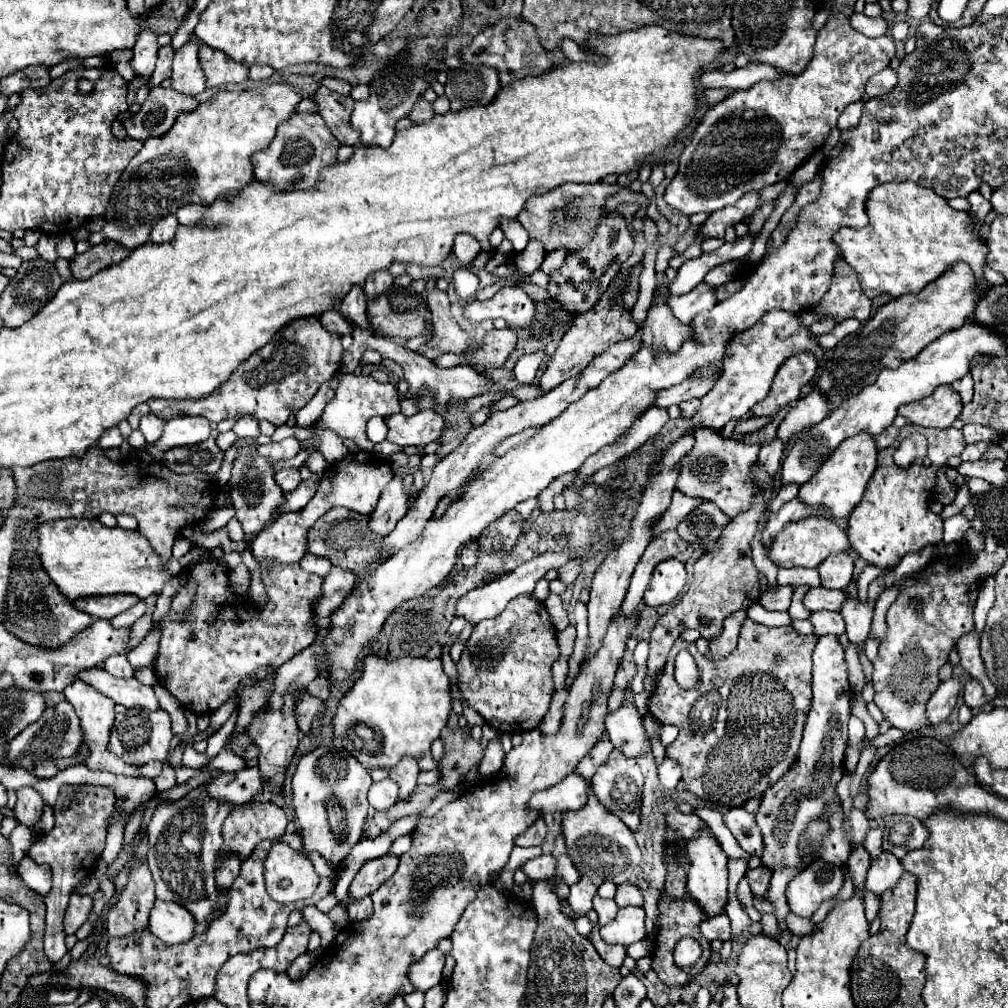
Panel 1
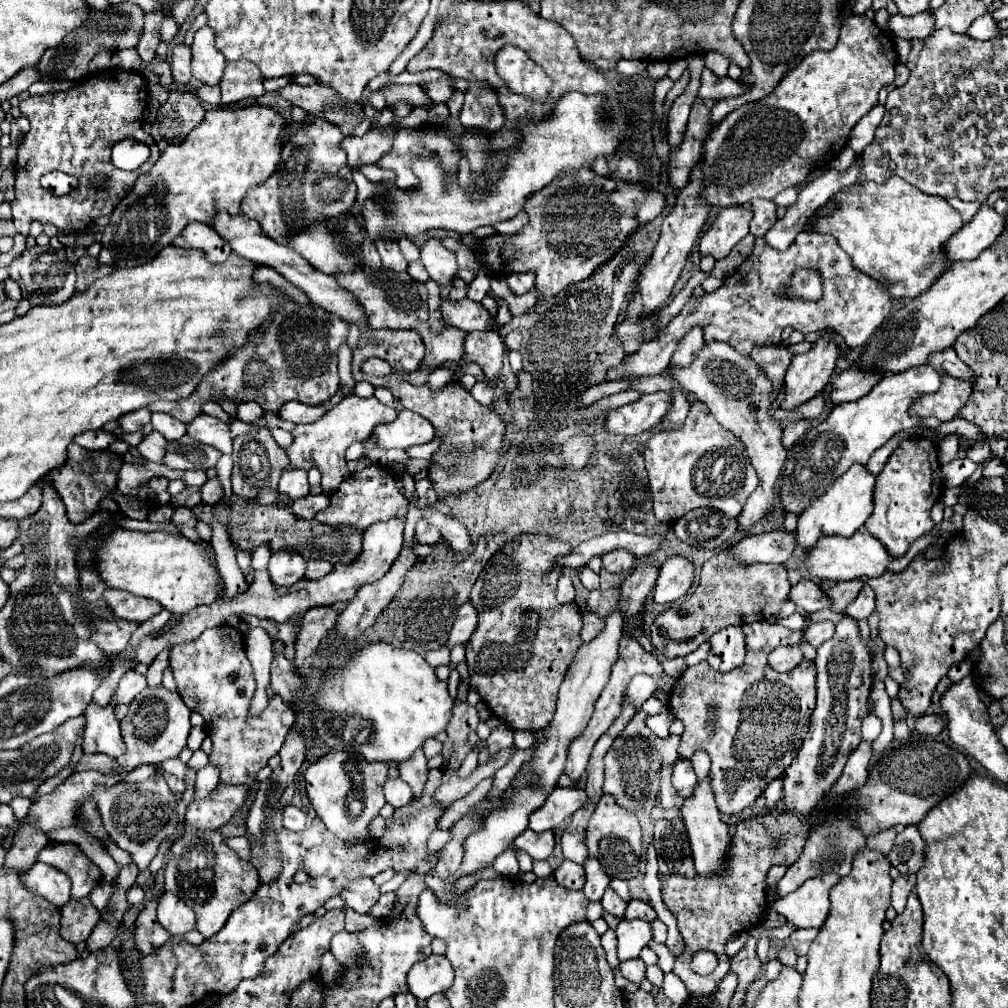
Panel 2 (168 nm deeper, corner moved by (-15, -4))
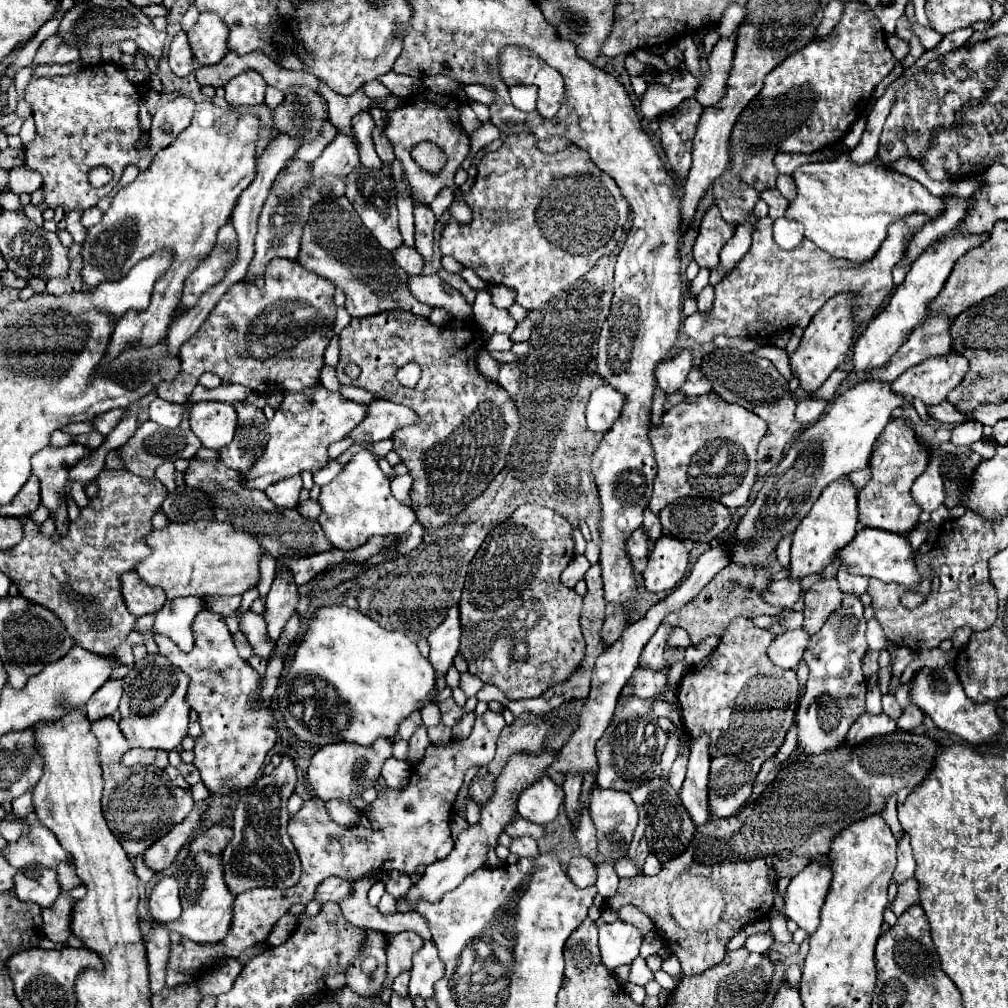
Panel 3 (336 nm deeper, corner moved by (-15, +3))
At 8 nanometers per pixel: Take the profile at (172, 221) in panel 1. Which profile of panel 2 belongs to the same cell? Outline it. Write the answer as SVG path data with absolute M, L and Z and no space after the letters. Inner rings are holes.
M188 223L188 227L184 227L184 231L174 239L174 245L184 249L200 249L204 251L206 259L214 263L226 261L232 253L228 243L210 225L204 223Z

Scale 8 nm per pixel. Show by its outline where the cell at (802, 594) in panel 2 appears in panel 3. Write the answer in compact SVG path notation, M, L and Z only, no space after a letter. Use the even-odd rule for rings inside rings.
M796 580L770 582L768 588L764 588L764 592L760 594L760 598L782 610L792 608L794 602L798 602L798 598L800 598L800 584Z

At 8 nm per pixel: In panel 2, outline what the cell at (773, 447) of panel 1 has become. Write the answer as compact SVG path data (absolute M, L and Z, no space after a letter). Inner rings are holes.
M802 419L802 421L790 421L786 423L784 427L784 435L782 435L782 443L786 449L792 449L794 443L804 435L804 431L810 427L810 421L808 419Z

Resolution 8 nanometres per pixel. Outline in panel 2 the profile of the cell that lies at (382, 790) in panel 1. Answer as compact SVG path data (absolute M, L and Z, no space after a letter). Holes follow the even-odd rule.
M400 777L396 779L388 779L384 783L384 795L386 795L386 801L392 805L392 807L404 807L408 805L414 797L412 797L412 789L408 787L408 783L404 783Z

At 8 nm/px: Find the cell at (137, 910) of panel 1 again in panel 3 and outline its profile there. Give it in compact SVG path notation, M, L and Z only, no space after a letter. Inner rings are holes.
M152 924L150 938L146 942L148 952L148 970L150 970L150 990L152 994L164 990L168 956L170 956L170 938L168 930L162 924Z

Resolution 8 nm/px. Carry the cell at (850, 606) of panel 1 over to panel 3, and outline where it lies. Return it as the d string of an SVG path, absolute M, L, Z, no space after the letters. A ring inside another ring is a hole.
M842 566L838 568L836 580L838 580L838 586L840 586L842 592L852 592L856 596L864 594L866 588L868 588L868 578L866 576L854 576L846 568L842 568Z

